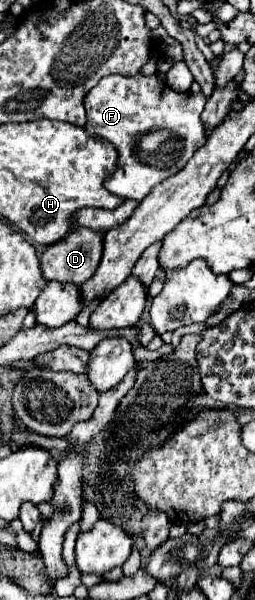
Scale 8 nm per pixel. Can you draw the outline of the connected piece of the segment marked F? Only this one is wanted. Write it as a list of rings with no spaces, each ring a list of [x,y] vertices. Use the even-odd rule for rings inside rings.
[[[108,75],[102,77],[96,87],[88,91],[84,97],[86,105],[86,131],[96,137],[104,137],[110,141],[118,151],[118,167],[114,175],[104,181],[104,187],[122,197],[142,201],[154,185],[166,181],[168,177],[176,175],[188,159],[206,143],[206,133],[200,121],[200,113],[206,105],[206,97],[202,93],[178,93],[164,85],[156,75],[152,77],[122,77],[122,75]],[[152,131],[170,131],[172,145],[136,145],[142,135]]]

